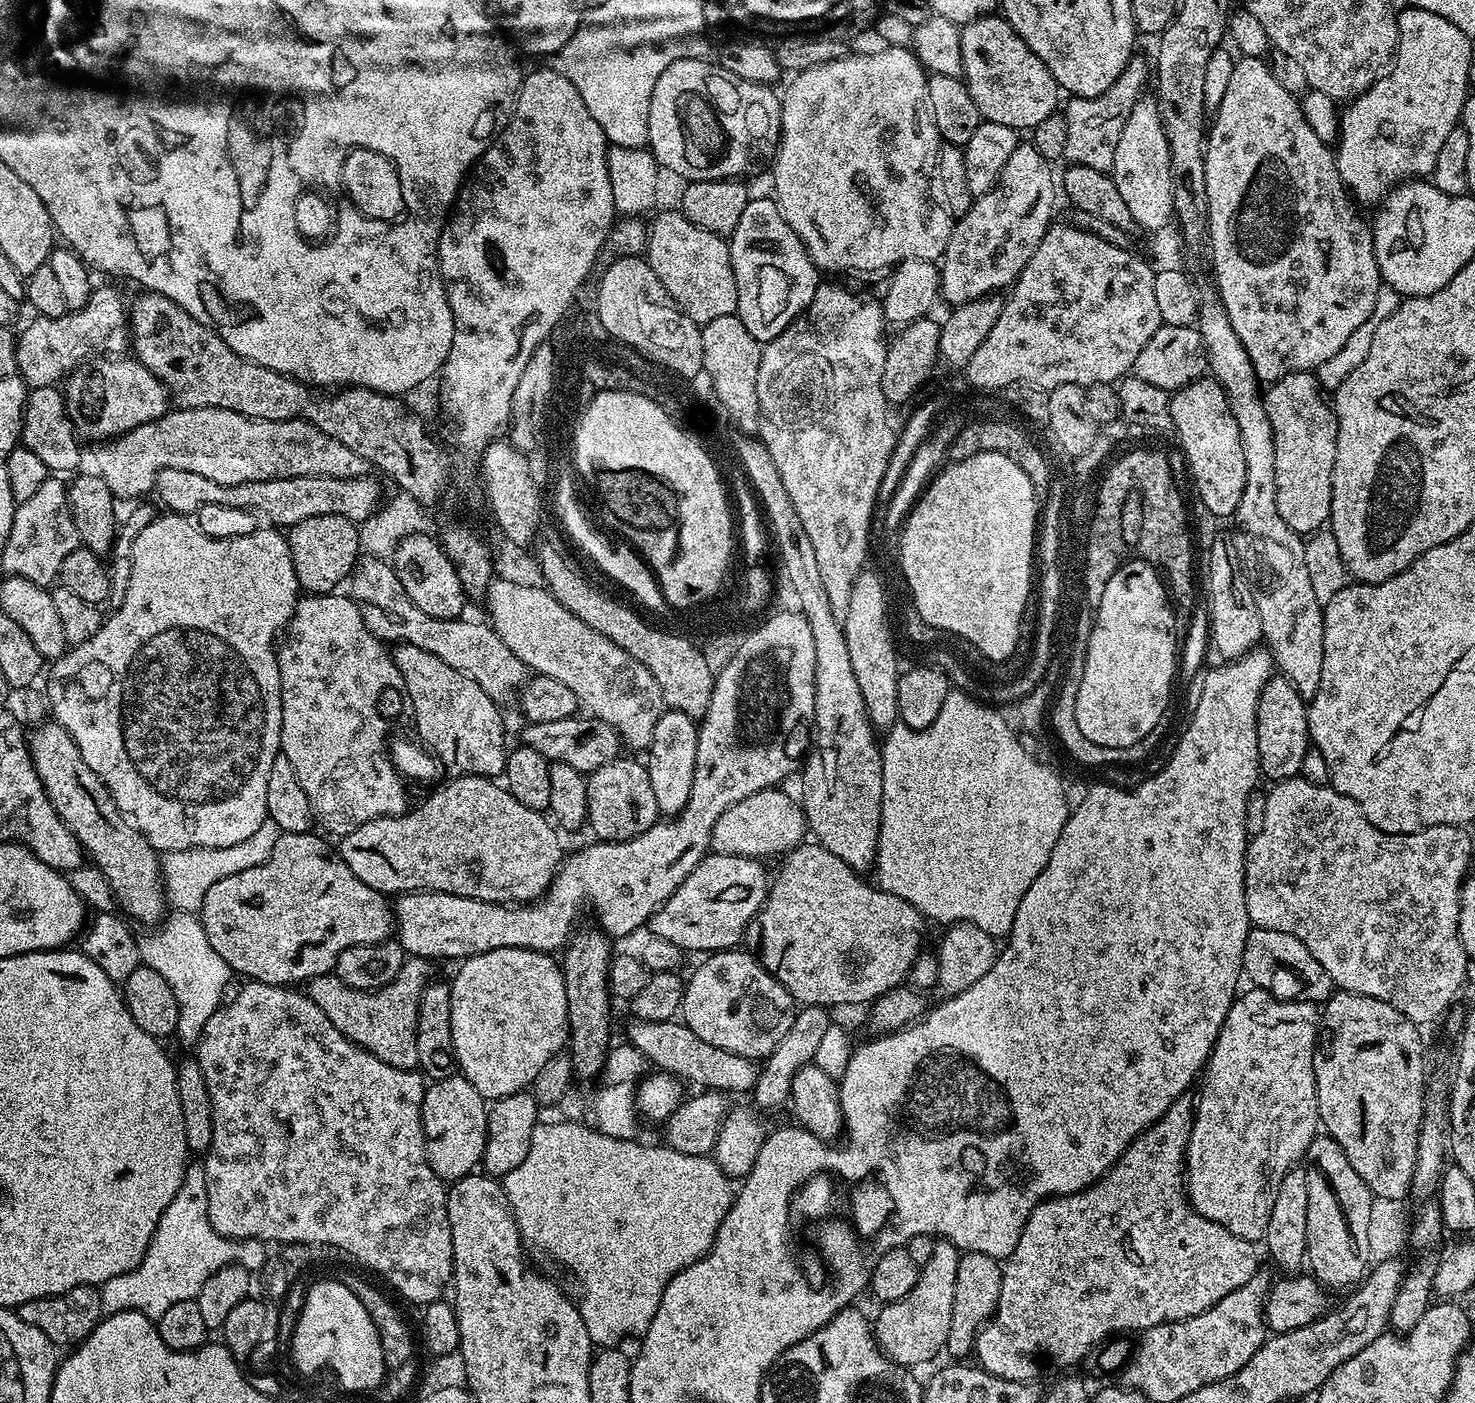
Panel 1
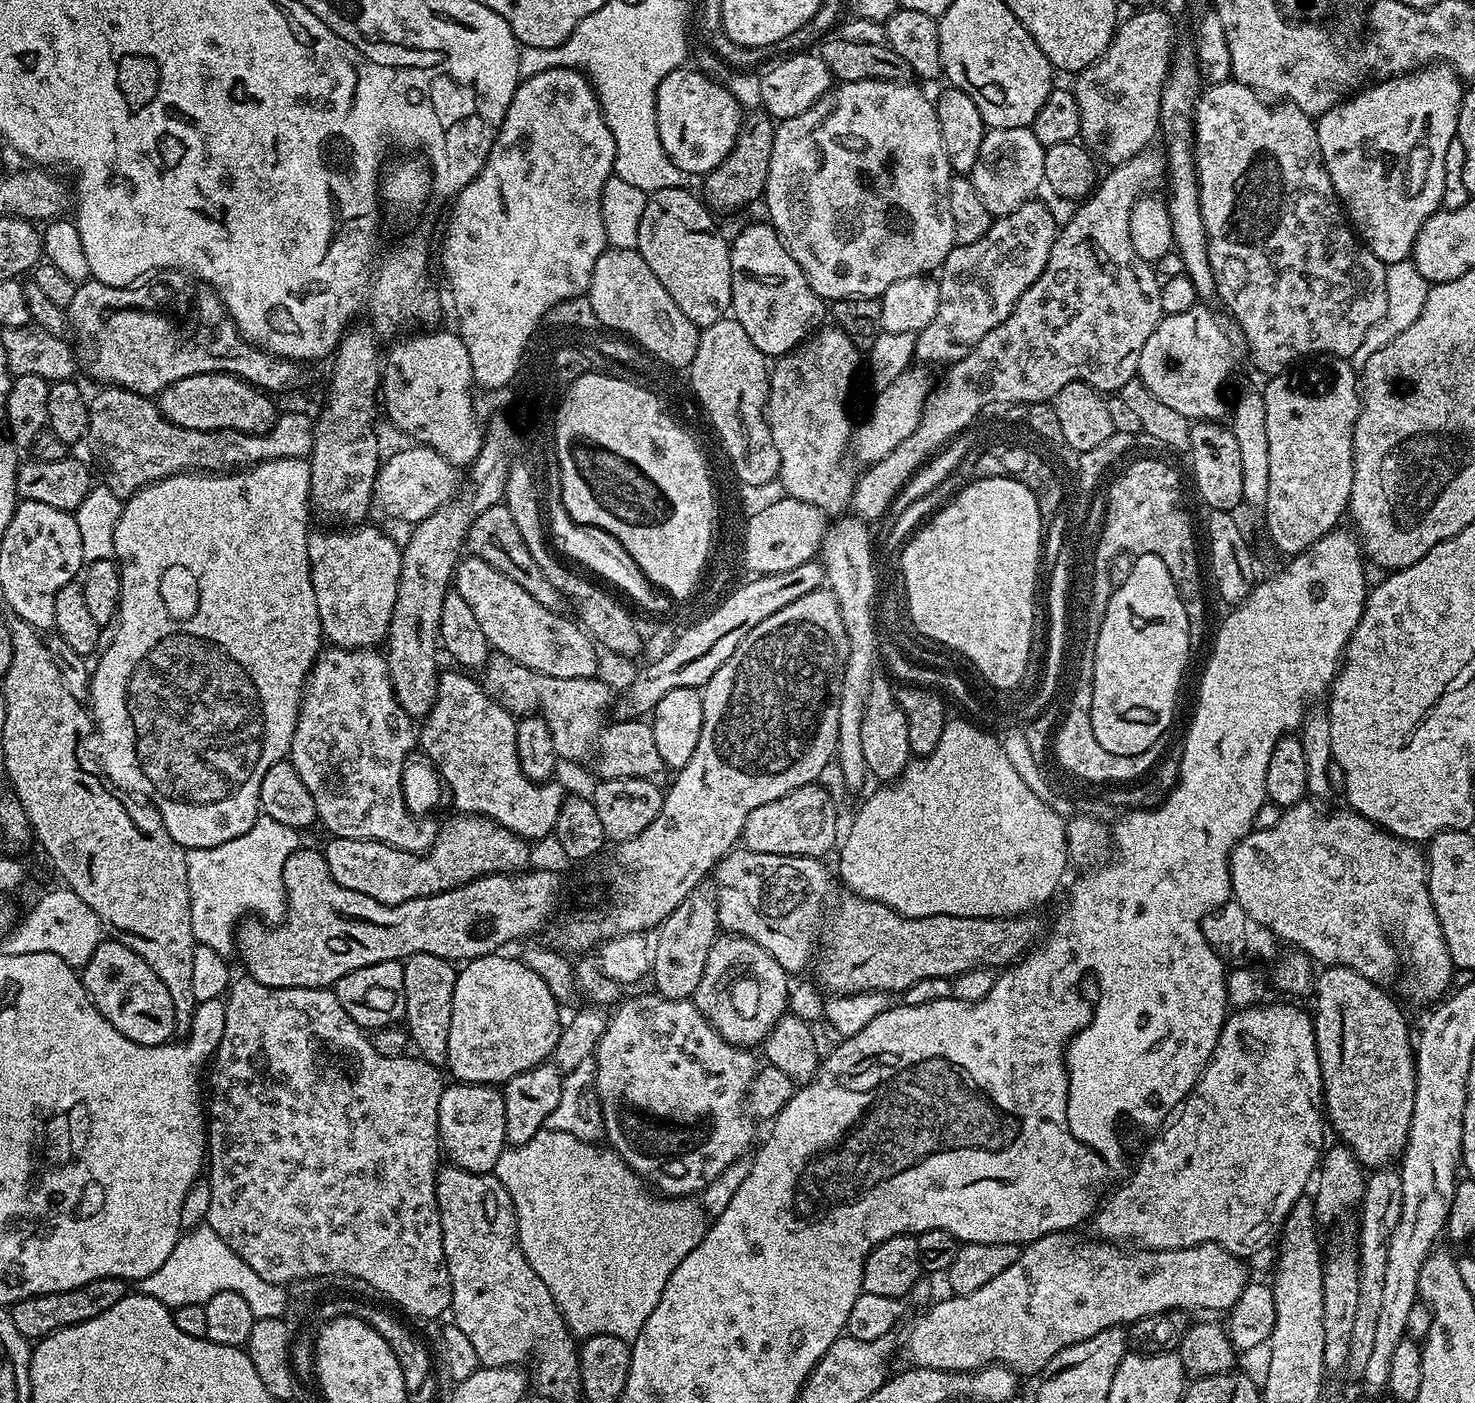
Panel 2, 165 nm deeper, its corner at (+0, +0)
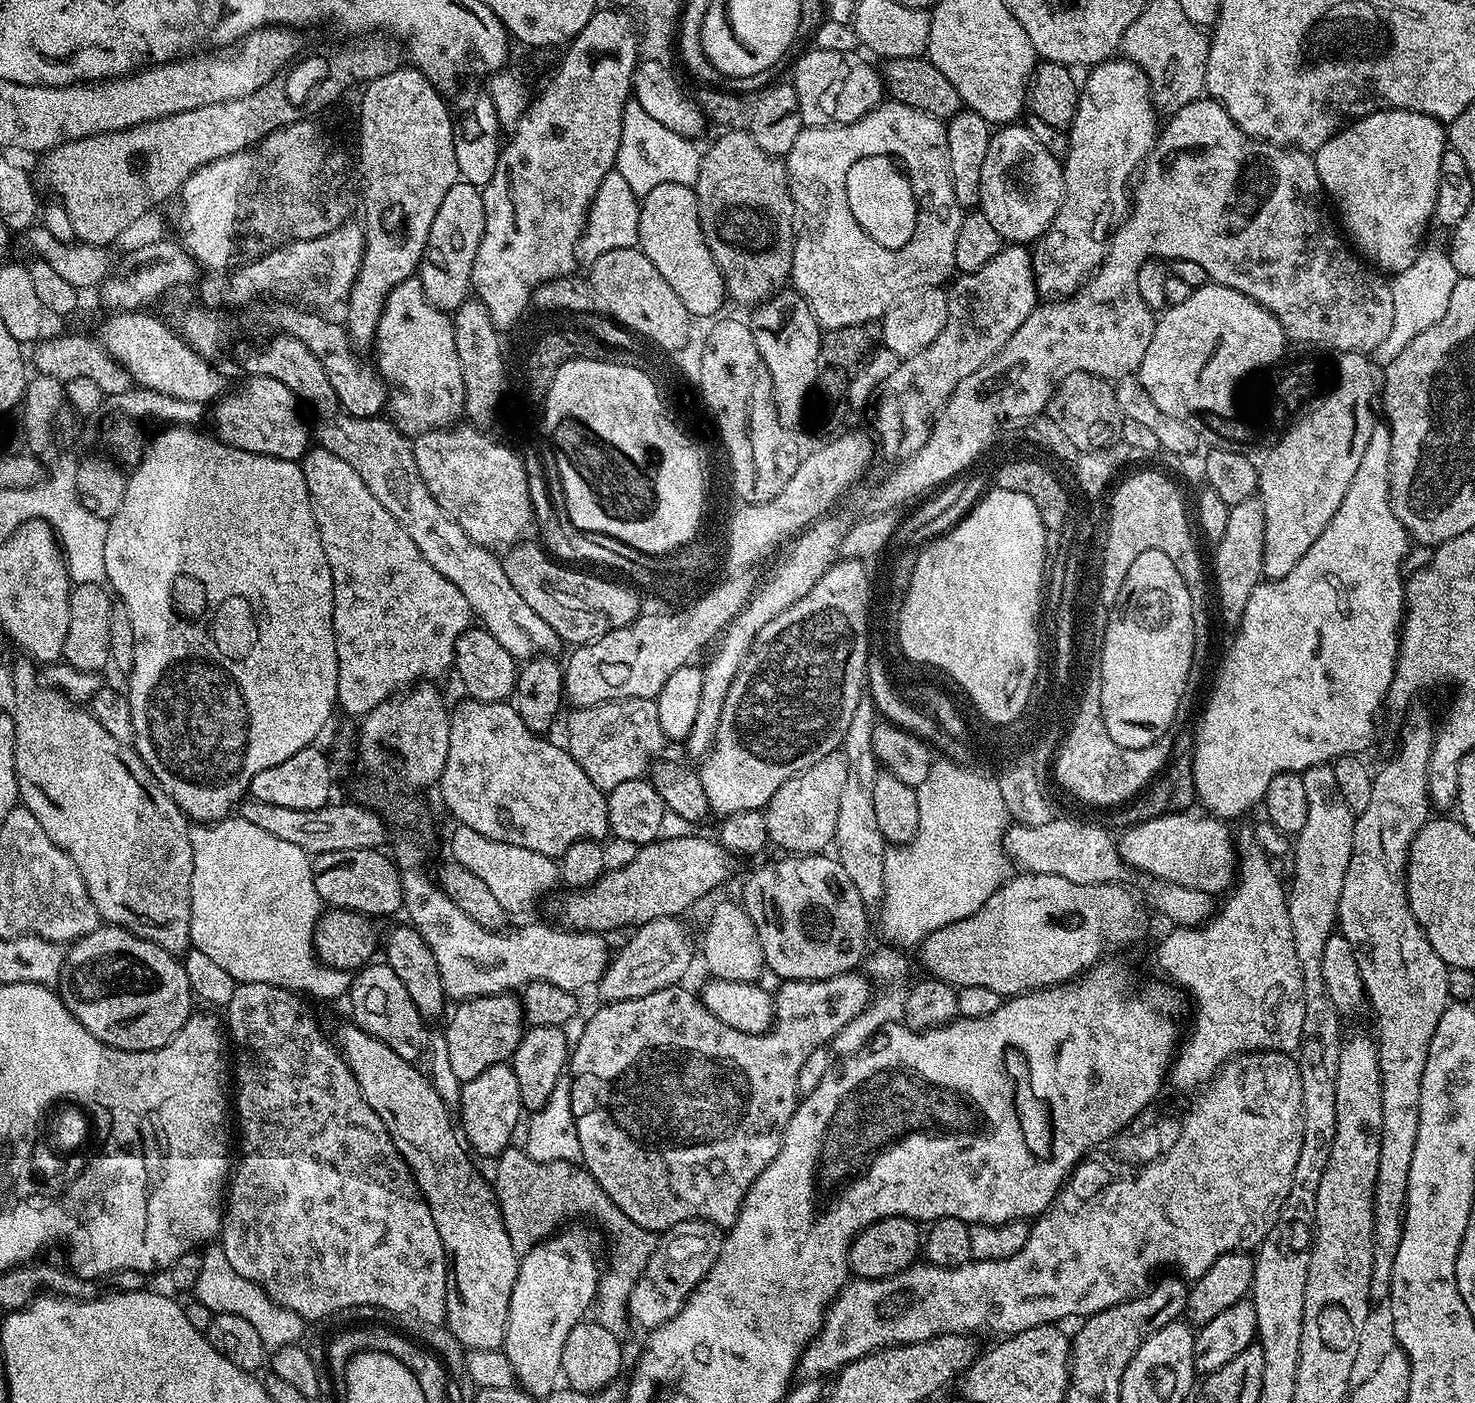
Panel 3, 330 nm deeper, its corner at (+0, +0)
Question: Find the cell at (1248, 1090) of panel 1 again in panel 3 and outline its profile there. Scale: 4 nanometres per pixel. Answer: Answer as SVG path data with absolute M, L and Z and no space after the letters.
M1245 1052L1237 1054L1213 1076L1215 1084L1204 1096L1200 1096L1196 1107L1188 1104L1192 1115L1188 1119L1184 1137L1180 1140L1172 1155L1160 1164L1152 1165L1148 1170L1148 1176L1140 1176L1136 1184L1117 1184L1115 1187L1103 1185L1102 1166L1095 1158L1087 1162L1081 1162L1072 1169L1063 1189L1053 1200L1051 1208L1039 1217L1029 1227L1026 1244L1016 1254L1010 1254L1008 1258L1001 1260L974 1260L958 1266L957 1268L939 1268L927 1262L917 1262L893 1276L878 1278L877 1280L861 1280L852 1278L845 1283L840 1292L833 1298L824 1313L824 1323L808 1344L804 1346L804 1352L800 1355L799 1371L808 1378L824 1378L827 1372L839 1373L841 1368L850 1362L862 1358L866 1354L875 1352L878 1348L890 1348L894 1344L913 1344L919 1340L929 1340L931 1336L939 1336L942 1332L958 1332L961 1334L977 1334L989 1328L992 1332L1004 1332L1000 1334L1015 1334L1033 1328L1039 1324L1051 1324L1064 1322L1067 1316L1080 1316L1087 1318L1096 1312L1112 1308L1115 1304L1121 1304L1124 1300L1132 1300L1134 1297L1148 1291L1150 1281L1148 1275L1155 1268L1168 1267L1175 1270L1185 1281L1191 1282L1202 1278L1214 1262L1222 1254L1255 1250L1260 1243L1270 1234L1270 1226L1278 1222L1278 1210L1282 1210L1282 1202L1286 1202L1286 1194L1290 1194L1290 1178L1294 1178L1294 1162L1298 1162L1298 1150L1302 1147L1302 1078L1300 1077L1300 1065L1289 1053L1286 1052Z

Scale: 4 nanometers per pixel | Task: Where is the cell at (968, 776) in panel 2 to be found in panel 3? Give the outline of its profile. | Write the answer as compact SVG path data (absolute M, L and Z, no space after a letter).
M937 759L926 782L916 789L918 830L909 844L892 846L885 854L884 898L878 907L880 932L889 945L915 949L934 930L958 922L977 912L1010 878L1010 861L1004 851L1004 834L1010 827L1008 807L1002 798L999 779L971 772L971 767Z

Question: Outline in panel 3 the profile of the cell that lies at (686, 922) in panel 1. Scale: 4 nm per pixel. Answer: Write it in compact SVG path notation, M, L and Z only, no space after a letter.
M785 855L785 860L776 860L773 864L764 864L761 868L754 869L744 884L742 903L758 930L758 938L764 947L767 971L780 976L781 981L825 980L859 969L869 947L869 909L865 908L857 887L843 870L837 857L828 855Z

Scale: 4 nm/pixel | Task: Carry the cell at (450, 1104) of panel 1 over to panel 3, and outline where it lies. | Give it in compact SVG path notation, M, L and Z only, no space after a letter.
M511 1063L495 1064L482 1070L478 1078L463 1081L460 1085L458 1111L458 1124L462 1129L463 1139L477 1157L496 1158L506 1151L513 1143L512 1135L516 1132L516 1123L520 1120L520 1112L522 1113L518 1078L514 1078Z

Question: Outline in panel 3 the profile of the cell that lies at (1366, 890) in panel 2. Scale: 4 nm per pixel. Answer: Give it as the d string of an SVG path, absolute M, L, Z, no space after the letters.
M1177 814L1159 816L1150 822L1123 829L1118 836L1120 856L1129 869L1153 876L1168 884L1180 885L1194 892L1214 896L1233 885L1238 870L1235 841L1230 838L1229 825L1208 814Z

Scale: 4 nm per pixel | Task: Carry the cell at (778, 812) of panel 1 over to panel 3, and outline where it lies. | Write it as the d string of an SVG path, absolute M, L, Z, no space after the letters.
M843 751L826 754L822 762L814 762L806 770L794 774L770 798L768 807L763 809L766 818L768 839L788 854L820 854L831 845L835 838L838 819L838 804L841 789L846 779L846 758Z

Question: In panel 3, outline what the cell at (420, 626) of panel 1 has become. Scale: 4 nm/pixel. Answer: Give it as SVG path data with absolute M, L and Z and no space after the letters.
M655 699L610 700L572 712L568 718L568 752L586 770L586 778L605 794L621 782L641 779L666 746Z

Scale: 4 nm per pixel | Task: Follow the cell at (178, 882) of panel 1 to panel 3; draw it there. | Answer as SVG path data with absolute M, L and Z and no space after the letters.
M229 814L222 820L200 822L191 829L192 853L194 854L194 874L192 875L192 889L190 890L190 938L191 947L206 954L215 965L222 966L236 984L249 984L250 982L266 982L279 988L286 988L289 992L303 994L305 997L313 996L316 1000L336 1000L347 997L352 987L352 976L345 969L331 968L329 964L317 961L314 934L316 924L322 915L322 905L318 894L314 890L312 877L312 856L303 852L298 846L285 842L283 838L274 838L274 834L246 822L239 814Z

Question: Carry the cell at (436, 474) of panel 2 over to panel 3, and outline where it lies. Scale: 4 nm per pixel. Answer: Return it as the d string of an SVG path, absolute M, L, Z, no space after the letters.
M476 426L460 427L422 432L412 440L418 474L422 474L422 482L438 506L472 541L483 548L507 550L521 543L520 535L533 523L527 476L499 439Z

